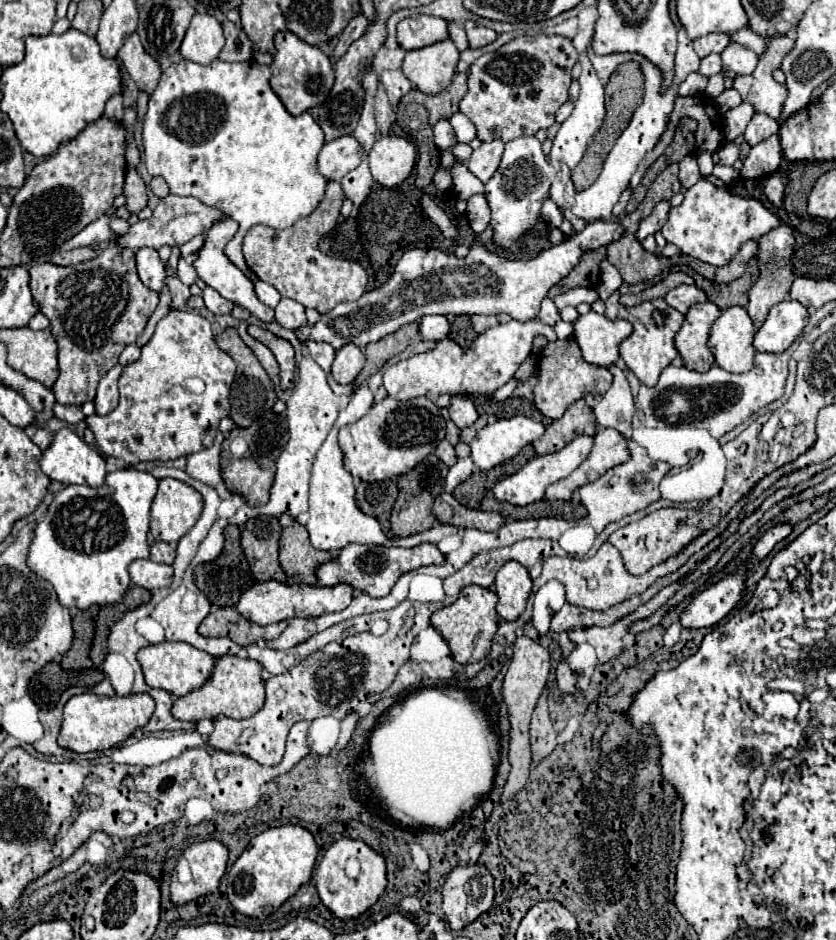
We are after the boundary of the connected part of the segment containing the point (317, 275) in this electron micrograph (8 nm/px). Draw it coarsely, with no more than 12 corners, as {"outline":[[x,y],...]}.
{"outline":[[343,190],[291,228],[253,226],[247,266],[305,308],[325,314],[365,294],[357,262],[321,254]]}

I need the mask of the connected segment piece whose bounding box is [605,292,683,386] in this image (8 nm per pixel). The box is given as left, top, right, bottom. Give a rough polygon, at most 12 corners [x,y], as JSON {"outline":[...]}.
{"outline":[[619,292],[607,318],[633,324],[619,344],[641,384],[655,386],[677,356],[683,314],[663,298],[625,308]]}

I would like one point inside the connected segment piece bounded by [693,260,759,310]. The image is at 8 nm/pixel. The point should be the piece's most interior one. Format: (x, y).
(735, 293)

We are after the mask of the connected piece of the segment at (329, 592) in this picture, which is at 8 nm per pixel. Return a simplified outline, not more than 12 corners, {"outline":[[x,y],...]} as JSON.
{"outline":[[257,582],[235,610],[259,626],[317,618],[351,604],[353,588]]}

